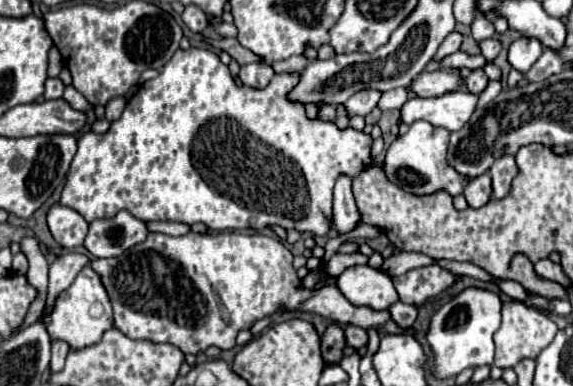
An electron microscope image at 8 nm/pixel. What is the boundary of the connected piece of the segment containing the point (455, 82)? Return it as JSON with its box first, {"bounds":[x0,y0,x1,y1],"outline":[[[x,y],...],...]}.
{"bounds":[412,69,464,97],"outline":[[[436,69],[436,71],[422,71],[414,81],[412,89],[418,97],[438,97],[442,93],[454,91],[464,83],[460,69]]]}

